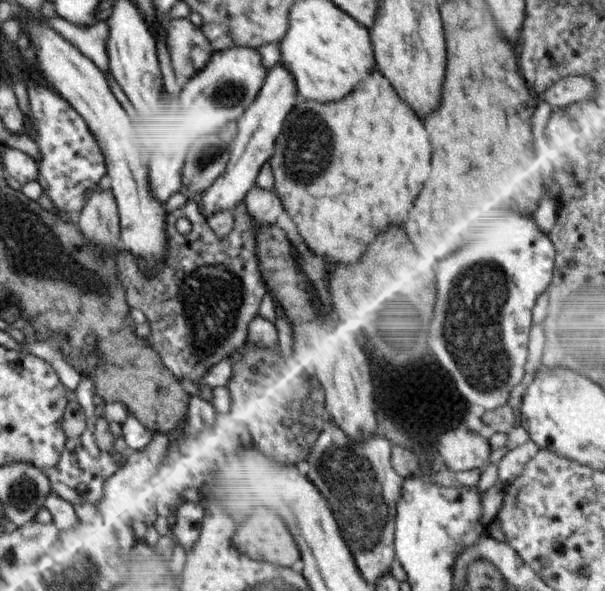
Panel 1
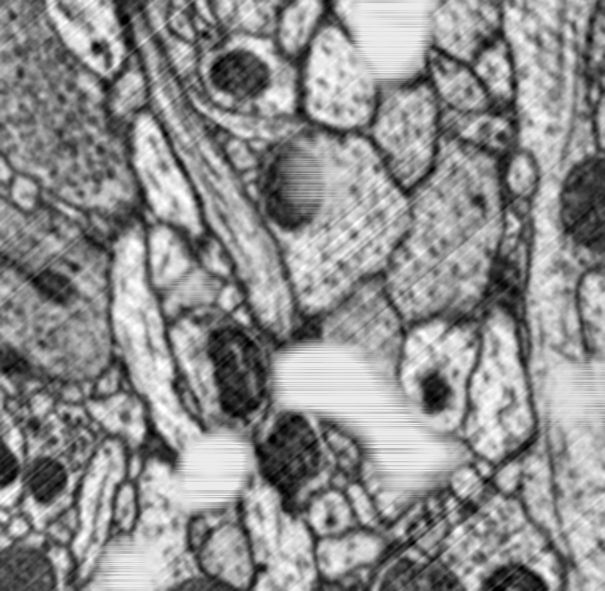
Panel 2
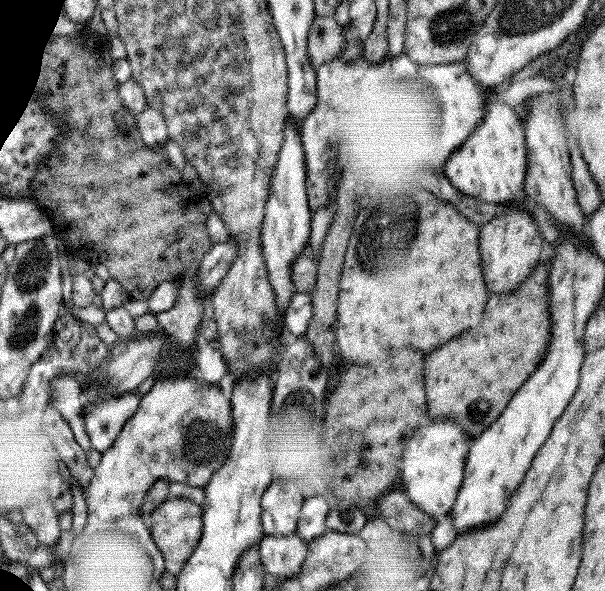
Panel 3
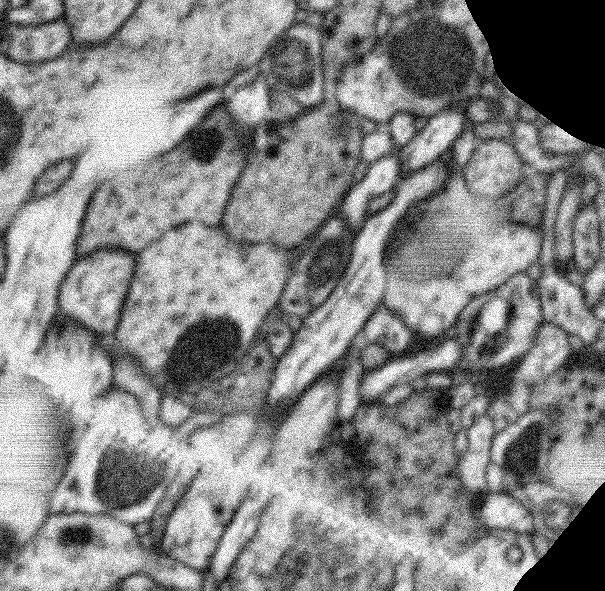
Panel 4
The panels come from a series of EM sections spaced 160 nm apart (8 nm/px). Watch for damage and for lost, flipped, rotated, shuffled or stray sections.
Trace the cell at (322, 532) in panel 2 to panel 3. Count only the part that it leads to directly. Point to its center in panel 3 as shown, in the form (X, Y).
(282, 504)

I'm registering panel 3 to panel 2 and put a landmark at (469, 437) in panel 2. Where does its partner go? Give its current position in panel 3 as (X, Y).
(440, 516)

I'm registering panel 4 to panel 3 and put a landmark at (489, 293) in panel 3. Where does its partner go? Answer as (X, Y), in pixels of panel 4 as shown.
(121, 277)

